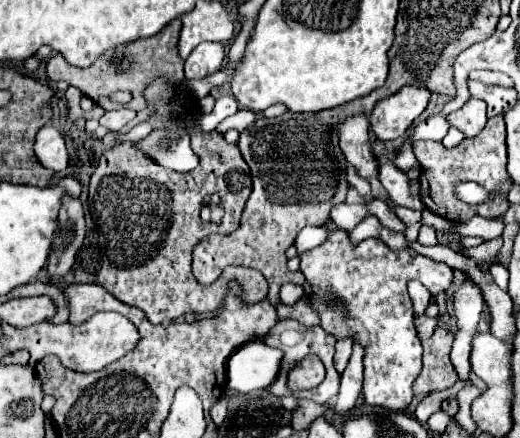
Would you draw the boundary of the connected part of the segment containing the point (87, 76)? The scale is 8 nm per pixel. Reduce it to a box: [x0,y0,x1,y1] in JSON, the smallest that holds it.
[46,18,184,110]

